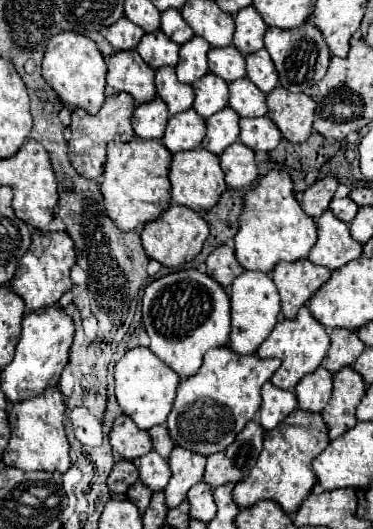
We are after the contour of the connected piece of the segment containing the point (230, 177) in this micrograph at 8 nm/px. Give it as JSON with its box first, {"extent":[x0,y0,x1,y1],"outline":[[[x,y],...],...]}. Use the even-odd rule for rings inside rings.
{"extent":[219,141,257,189],"outline":[[[235,141],[233,147],[219,155],[221,169],[225,173],[225,181],[229,187],[245,189],[257,179],[257,165],[253,155],[253,149],[241,145],[239,141]]]}

